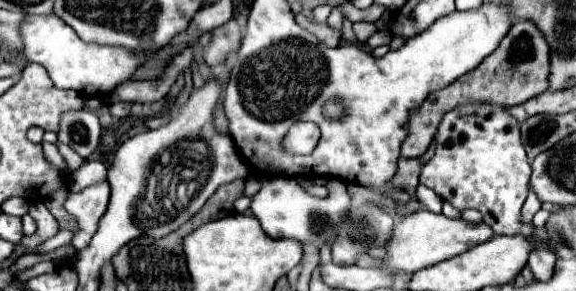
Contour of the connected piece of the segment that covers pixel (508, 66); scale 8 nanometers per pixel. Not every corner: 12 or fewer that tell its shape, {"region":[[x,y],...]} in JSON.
{"region":[[514,22],[494,54],[412,112],[402,158],[420,158],[446,110],[516,106],[546,92],[550,46]]}

